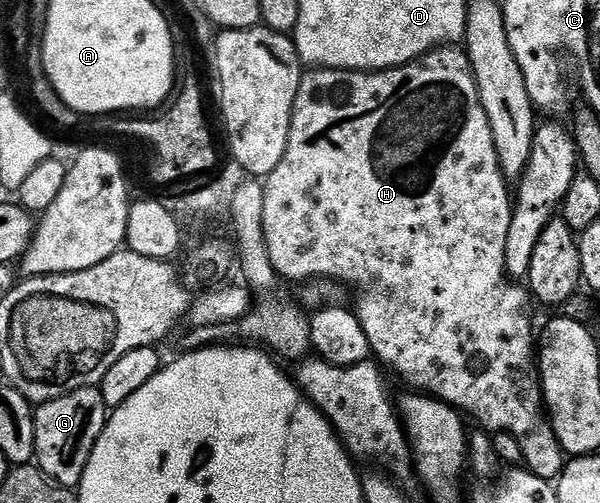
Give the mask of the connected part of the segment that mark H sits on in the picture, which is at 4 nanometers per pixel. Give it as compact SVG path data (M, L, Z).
M457 45L439 46L437 50L429 50L416 60L394 66L391 70L367 72L310 68L298 79L284 156L274 171L264 178L262 232L270 263L279 279L329 280L347 287L355 286L359 290L356 315L373 357L387 371L390 369L392 373L399 374L415 391L425 392L439 402L457 408L463 415L471 414L478 421L476 423L487 431L510 434L520 444L525 469L537 478L554 480L562 473L564 453L551 430L551 423L544 417L543 393L536 369L536 334L530 331L530 318L525 314L528 294L506 273L506 237L512 213L512 196L506 192L506 185L492 144L492 128L478 95L474 74L470 71L470 59Z

